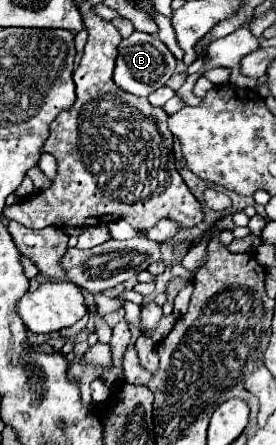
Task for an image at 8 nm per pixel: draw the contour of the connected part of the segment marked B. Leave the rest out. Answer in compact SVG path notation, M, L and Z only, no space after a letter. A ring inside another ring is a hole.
M133 31L127 39L119 43L119 55L117 55L117 65L113 71L113 81L117 87L123 87L123 91L137 95L137 97L149 97L155 89L163 87L167 79L175 71L177 59L173 53L167 49L167 45L157 39L155 35Z

